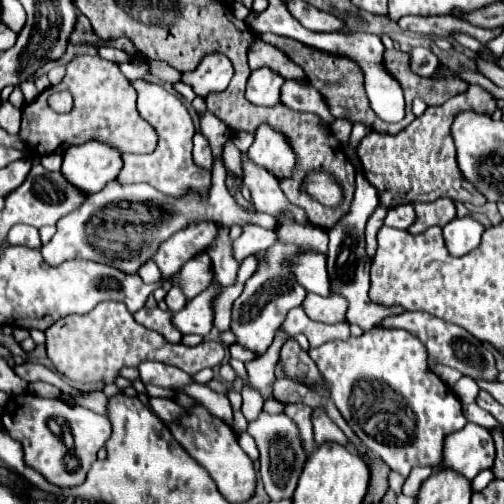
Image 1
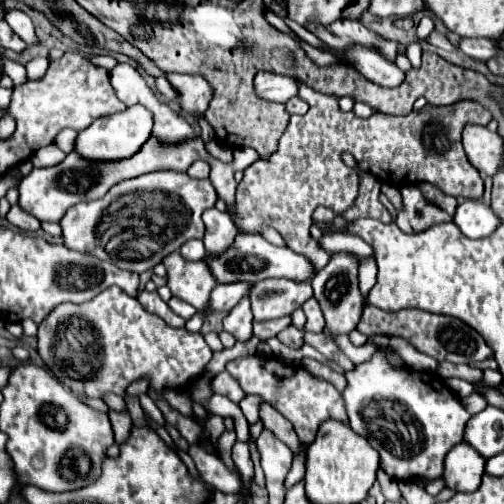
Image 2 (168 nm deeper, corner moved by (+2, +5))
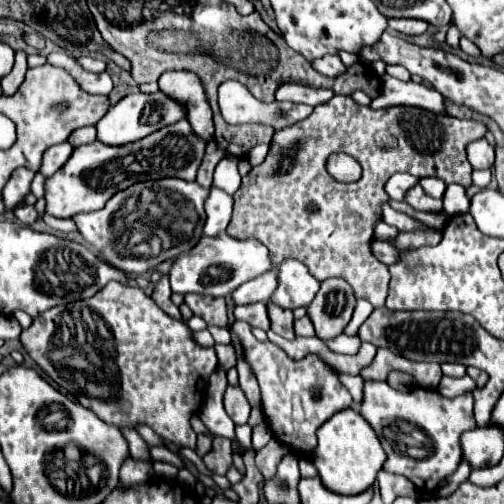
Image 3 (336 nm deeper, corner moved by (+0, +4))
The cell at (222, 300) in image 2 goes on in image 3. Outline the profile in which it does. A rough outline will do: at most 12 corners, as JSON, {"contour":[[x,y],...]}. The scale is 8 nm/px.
{"contour":[[275,268],[239,286],[237,304],[267,302],[275,292]]}

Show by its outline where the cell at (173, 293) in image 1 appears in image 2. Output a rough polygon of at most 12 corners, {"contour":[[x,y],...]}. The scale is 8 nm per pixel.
{"contour":[[169,299],[171,307],[183,319],[191,319],[197,313],[193,305],[177,299]]}

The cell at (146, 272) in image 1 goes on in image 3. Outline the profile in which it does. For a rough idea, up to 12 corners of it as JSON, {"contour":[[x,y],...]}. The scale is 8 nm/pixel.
{"contour":[[203,236],[169,272],[179,294],[229,296],[271,270],[259,240]]}

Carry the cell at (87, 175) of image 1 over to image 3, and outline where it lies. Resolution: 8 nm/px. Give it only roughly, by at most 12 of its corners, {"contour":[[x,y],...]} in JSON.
{"contour":[[161,90],[127,94],[97,122],[121,146],[175,124],[187,108]]}

